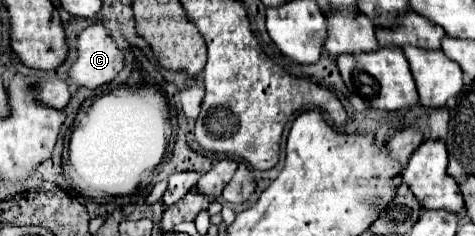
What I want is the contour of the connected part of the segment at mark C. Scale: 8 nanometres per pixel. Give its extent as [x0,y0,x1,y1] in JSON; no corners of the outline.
[69,22,123,90]

